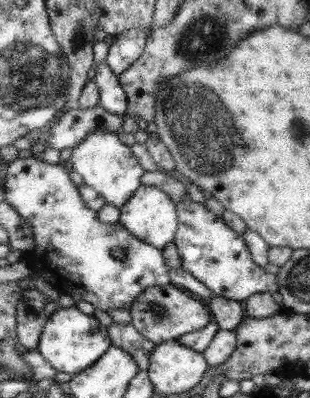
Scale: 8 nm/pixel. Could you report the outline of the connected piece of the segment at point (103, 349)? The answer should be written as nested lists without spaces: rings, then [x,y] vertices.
[[[75,306],[58,307],[42,327],[37,352],[56,371],[76,375],[93,367],[101,356],[109,351],[112,342],[108,329],[98,323],[94,316],[82,314]]]

